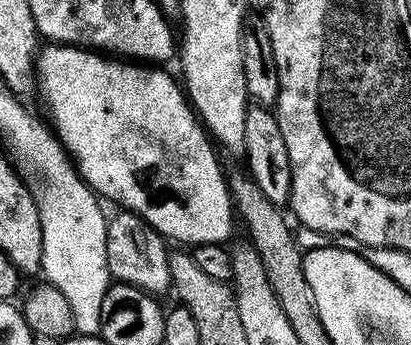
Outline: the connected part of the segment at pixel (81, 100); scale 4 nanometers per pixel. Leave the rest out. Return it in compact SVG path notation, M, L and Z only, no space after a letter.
M46 44L39 49L36 55L36 94L37 97L40 96L46 101L46 110L50 113L48 122L57 139L65 147L66 153L77 167L83 181L98 196L103 199L111 198L112 201L122 205L119 207L140 215L152 229L162 235L163 239L175 238L178 242L190 242L191 247L203 246L209 242L225 243L227 241L225 238L234 230L234 222L236 226L236 211L230 200L230 189L226 186L224 167L222 168L221 164L218 163L218 158L214 155L215 147L212 145L198 115L192 109L183 87L179 85L176 78L176 83L174 83L173 76L165 74L162 70L165 69L155 68L150 64L135 64L130 60L115 60L102 52L83 50L81 46Z

